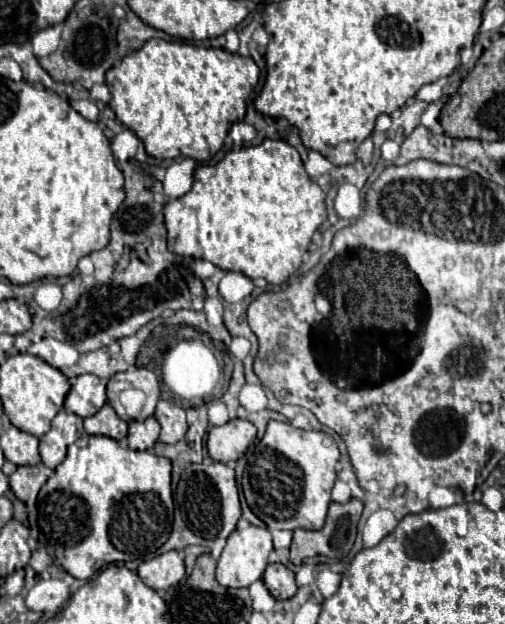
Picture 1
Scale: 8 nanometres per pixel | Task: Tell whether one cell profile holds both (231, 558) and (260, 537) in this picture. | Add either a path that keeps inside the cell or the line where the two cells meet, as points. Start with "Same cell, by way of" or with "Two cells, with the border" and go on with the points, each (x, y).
Same cell, by way of (243, 559)

